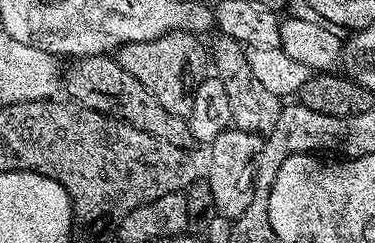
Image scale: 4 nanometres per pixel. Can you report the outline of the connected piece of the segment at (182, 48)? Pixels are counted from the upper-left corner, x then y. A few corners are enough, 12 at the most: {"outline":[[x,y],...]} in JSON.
{"outline":[[197,34],[119,47],[116,60],[169,113],[186,117],[202,67]]}

